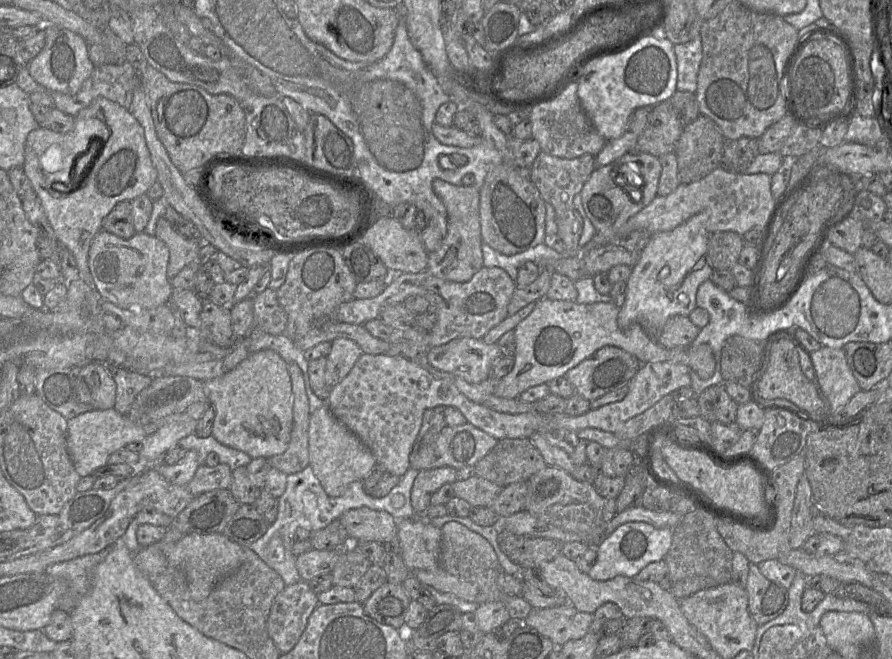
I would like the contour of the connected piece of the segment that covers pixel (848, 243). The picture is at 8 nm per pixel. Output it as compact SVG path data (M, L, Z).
M847 217L830 228L825 239L825 246L831 244L850 254L854 254L862 247L863 232L864 220L861 217Z

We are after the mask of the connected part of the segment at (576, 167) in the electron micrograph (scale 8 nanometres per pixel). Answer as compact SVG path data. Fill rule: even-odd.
M540 152L529 168L529 179L539 191L543 201L555 210L557 235L565 245L563 256L580 255L578 241L583 230L582 218L573 205L574 196L579 194L591 173L596 168L595 156L584 154L574 159L563 159Z

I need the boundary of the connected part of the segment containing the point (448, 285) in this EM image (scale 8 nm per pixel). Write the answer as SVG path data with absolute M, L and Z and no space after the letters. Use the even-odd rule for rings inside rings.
M482 267L468 282L463 283L443 280L427 270L419 273L391 273L387 287L378 296L342 303L336 311L336 321L364 325L378 318L383 308L402 303L411 295L419 295L425 297L437 313L437 322L430 330L430 347L457 338L482 339L490 329L509 317L507 308L515 289L515 282L499 267Z

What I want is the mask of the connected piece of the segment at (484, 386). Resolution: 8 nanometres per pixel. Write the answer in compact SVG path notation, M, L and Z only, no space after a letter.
M418 355L415 359L411 359L419 364L421 367L430 372L434 377L443 379L454 384L458 390L465 395L469 400L482 404L486 398L493 395L494 388L496 386L496 380L492 375L480 383L472 384L468 383L464 379L455 376L451 373L438 370L431 366L426 355Z

